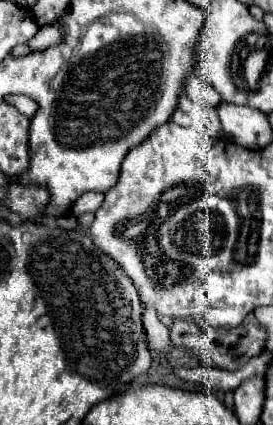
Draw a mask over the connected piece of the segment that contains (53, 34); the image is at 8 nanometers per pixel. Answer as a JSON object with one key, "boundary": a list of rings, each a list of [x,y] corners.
{"boundary":[[[39,26],[35,38],[31,38],[31,42],[27,42],[27,46],[31,50],[43,50],[43,48],[53,46],[57,42],[61,42],[61,34],[55,26]]]}

